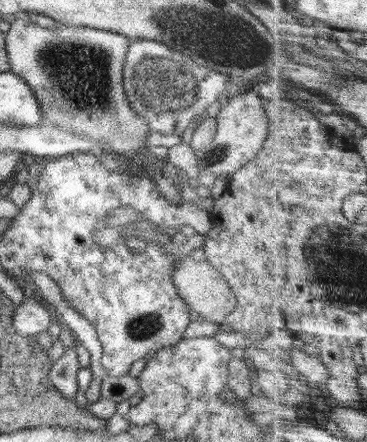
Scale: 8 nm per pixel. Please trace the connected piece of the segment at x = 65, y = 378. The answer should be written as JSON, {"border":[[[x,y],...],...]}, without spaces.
{"border":[[[75,346],[64,351],[59,361],[52,364],[48,378],[63,397],[75,399],[79,361]]]}

